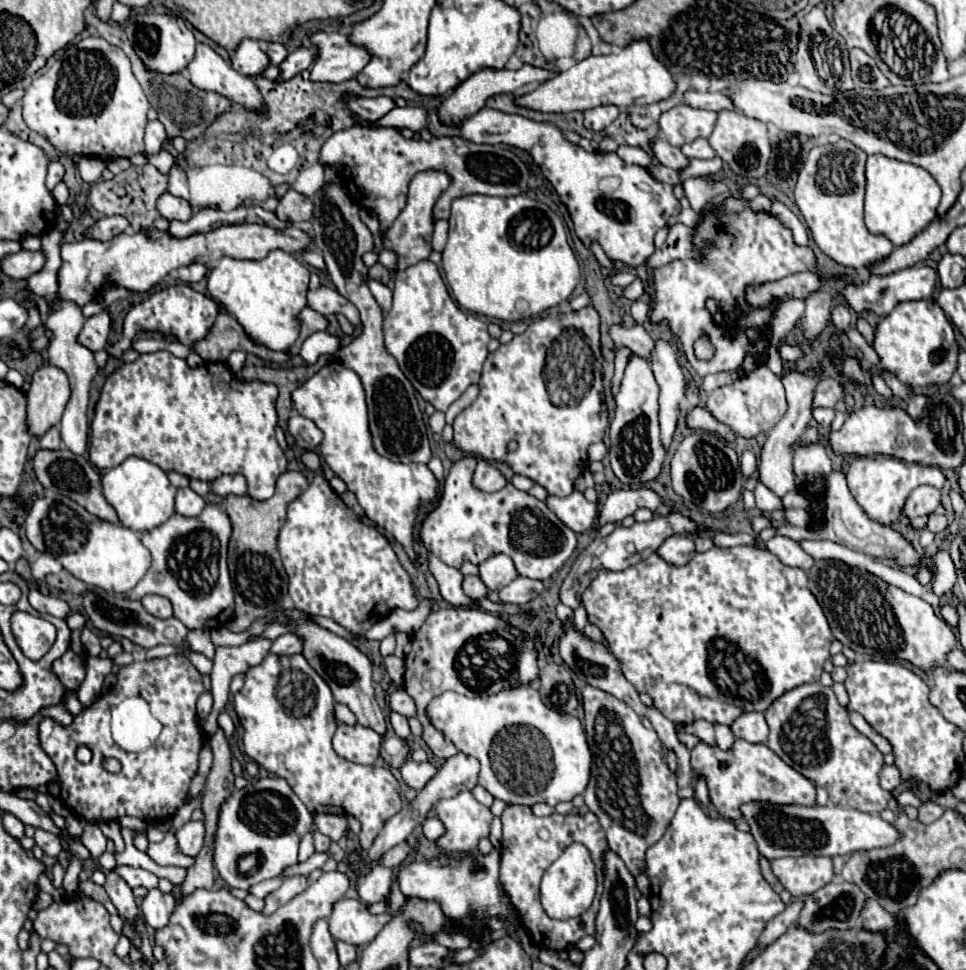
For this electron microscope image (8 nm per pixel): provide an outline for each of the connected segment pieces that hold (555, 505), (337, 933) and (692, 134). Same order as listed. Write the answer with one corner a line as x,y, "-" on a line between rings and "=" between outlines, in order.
572,492
566,498
556,498
556,496
548,496
546,498
548,508
576,534
582,534
584,530
588,530
596,518
596,504
588,502
584,498
582,492
=
342,898
334,904
332,916
328,920
330,934
336,940
354,944
354,946
366,946
374,940
378,930
390,920
390,914
370,914
368,906
360,900
=
688,104
674,106
660,116
660,132
672,146
684,146
696,138
708,138
716,122
716,112
692,108

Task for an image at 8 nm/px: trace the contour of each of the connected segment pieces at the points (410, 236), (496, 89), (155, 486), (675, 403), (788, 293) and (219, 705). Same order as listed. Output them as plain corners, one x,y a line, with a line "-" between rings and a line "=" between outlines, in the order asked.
434,170
420,172
410,182
406,208
402,210
402,214
396,218
396,222
392,224
392,228
386,232
386,236
382,240
386,250
394,250
398,254
398,268
406,268
406,266
418,264
420,260
426,260
430,256
430,252
432,252
430,238
432,238
432,230
434,230
432,206
438,200
438,196
448,188
448,184
450,184
448,174
434,172
=
524,64
520,70
516,72
510,72
510,70
480,70
478,74
472,74
466,82
462,82
462,86
458,86
458,90
454,90
450,96
446,96
446,100
440,104
440,116
446,124
450,122
462,122
464,118
480,112
484,106
486,106
486,100
496,96
496,94
512,94
516,92
518,88
530,84
530,82
544,82
544,80
550,80
552,78
552,72
550,70
542,70
542,68
534,68
534,66
528,66
=
130,456
126,462
122,462
120,466
108,470
102,478
102,492
106,496
106,500
114,506
122,526
142,532
142,530
150,530
156,528
160,524
164,524
170,516
174,516
174,496
176,496
176,488
170,484
168,474
138,456
=
656,342
652,352
652,372
660,386
660,440
662,446
668,450
672,446
678,418
680,418
680,400
684,400
684,374
678,366
678,356
668,342
=
814,272
792,274
782,282
772,282
770,286
762,286
762,290
754,290
754,294
750,294
750,302
758,302
758,306
766,306
770,298
778,298
778,306
780,306
784,300
790,300
790,298
804,300
806,294
812,294
820,286
822,286
820,276
=
256,640
256,642
246,642
236,648
228,646
218,646
216,656
214,656
214,668
210,672
212,678
212,698
214,706
208,718
204,720
204,732
212,736
218,730
218,716
224,710
228,702
228,686
230,680
236,674
244,674
250,666
256,666
262,662
262,658
270,650
270,640

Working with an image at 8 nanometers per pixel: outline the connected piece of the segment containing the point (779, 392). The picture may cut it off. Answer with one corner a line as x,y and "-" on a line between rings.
760,366
752,374
738,378
736,382
728,386
720,386
718,390
708,394
706,400
708,412
722,424
726,424
734,434
742,438
756,438
762,432
770,432
774,424
786,414
788,402
786,402
786,390
782,386
782,380
768,368

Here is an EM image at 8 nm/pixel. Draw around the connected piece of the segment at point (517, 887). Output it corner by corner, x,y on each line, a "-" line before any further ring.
506,806
504,814
502,814
502,826
504,826
504,838
502,838
502,862
500,862
500,882
504,886
504,890
508,892
510,900
514,902
514,906
518,908
518,916
520,916
520,924
528,930
528,934
532,936
532,942
536,948
550,948
550,950
568,950
572,948
580,938
594,934
594,918
596,918
596,908
598,904
594,902
594,906
572,920
552,920
548,918
548,914
544,912
542,904
540,904
540,896
538,896
538,888
540,888
540,878
546,872
546,868
562,854
562,850
566,846
570,846
572,842
582,842
590,854
594,856
594,864
596,864
596,874
598,874
598,890
602,890
604,886
604,854
608,852
608,842
606,842
606,834
602,830
602,826
598,826
598,818
594,814
586,814
586,816
578,816
578,814
550,814
544,818
538,818
530,812
528,806

